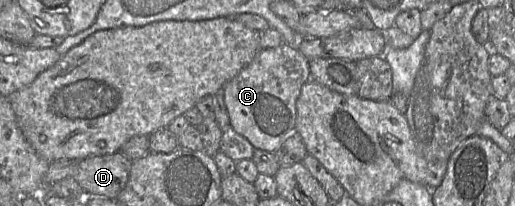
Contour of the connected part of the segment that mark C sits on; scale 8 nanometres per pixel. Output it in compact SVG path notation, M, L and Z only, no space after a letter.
M283 44L276 48L262 49L248 66L224 85L224 104L230 126L255 149L276 152L290 135L296 133L296 102L303 85L311 81L309 62L296 45Z

